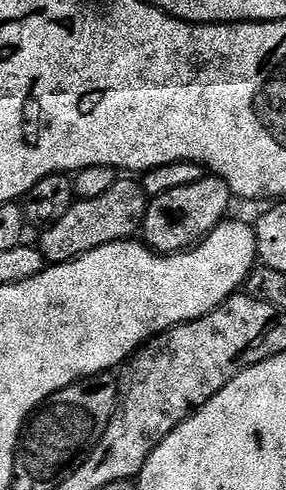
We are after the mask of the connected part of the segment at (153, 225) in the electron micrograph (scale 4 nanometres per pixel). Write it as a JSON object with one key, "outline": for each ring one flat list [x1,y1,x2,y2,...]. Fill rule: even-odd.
{"outline":[[205,175,197,179,197,183,188,183,185,187,177,187,173,191,165,191,165,195,157,195,147,202,145,219,141,230,142,240,148,247,160,255,168,253,185,253,195,248,206,239,228,216,233,194,220,177]]}

